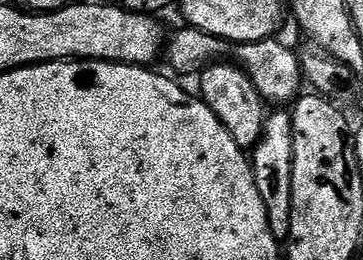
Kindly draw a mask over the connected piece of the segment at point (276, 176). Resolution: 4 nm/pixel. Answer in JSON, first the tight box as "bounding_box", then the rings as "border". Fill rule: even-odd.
{"bounding_box":[249,112,293,239],"border":[[[271,112],[266,114],[261,139],[250,150],[249,156],[253,183],[257,183],[261,203],[265,203],[269,231],[273,231],[276,239],[286,239],[291,230],[291,208],[293,207],[293,127],[290,112]]]}

